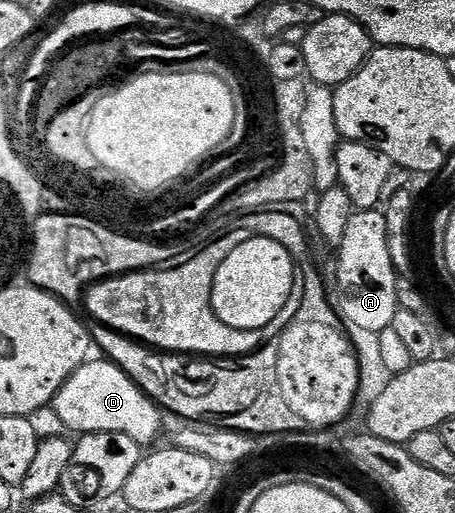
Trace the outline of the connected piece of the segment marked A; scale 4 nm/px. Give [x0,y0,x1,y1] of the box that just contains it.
[334,208,398,333]

